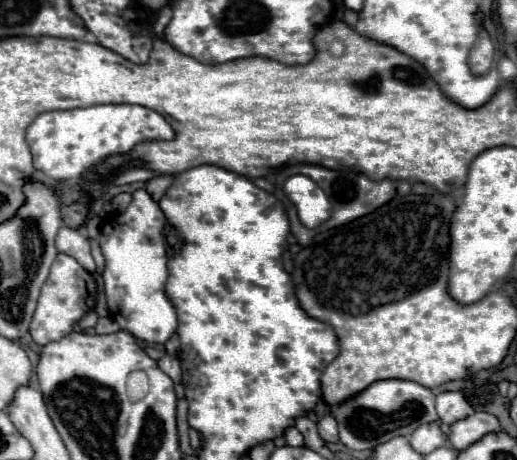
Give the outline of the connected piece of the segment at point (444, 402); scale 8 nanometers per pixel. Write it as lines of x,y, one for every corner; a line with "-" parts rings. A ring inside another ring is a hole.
445,391
437,395
437,413
443,423
451,425
473,413
473,407
467,403
461,391

